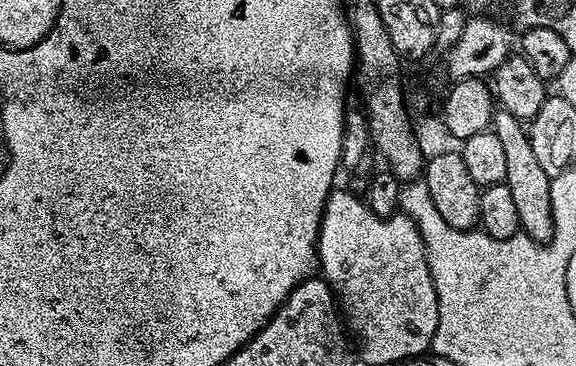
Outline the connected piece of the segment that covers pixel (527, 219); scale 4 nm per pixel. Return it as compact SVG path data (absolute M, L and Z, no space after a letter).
M505 109L494 112L492 130L496 137L500 137L500 145L504 148L506 163L506 178L504 182L512 192L516 210L520 213L522 231L532 237L537 243L547 243L554 235L554 218L552 217L552 189L550 188L551 176L544 173L536 152L532 149L527 128L523 120L512 117L512 113Z

